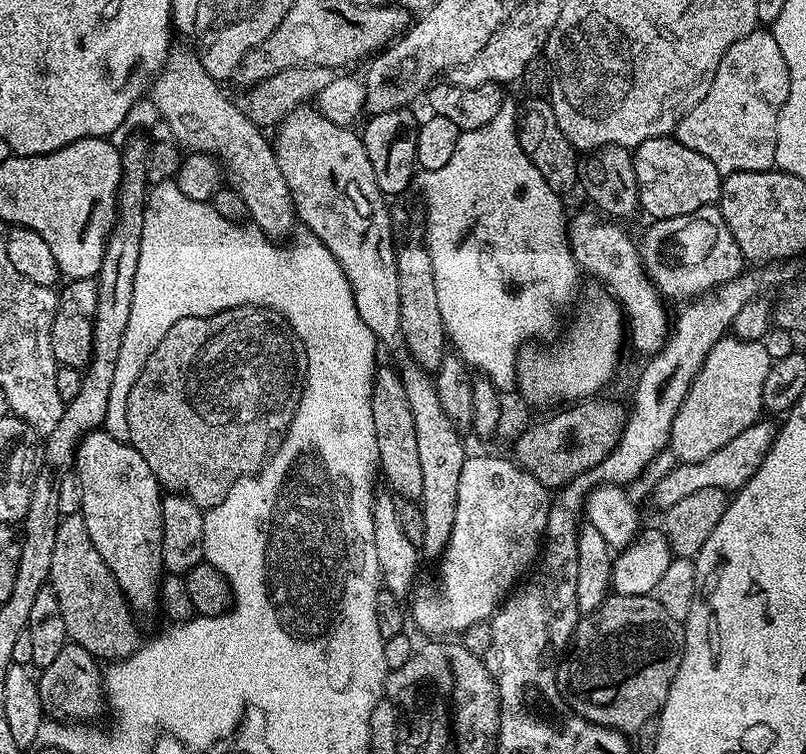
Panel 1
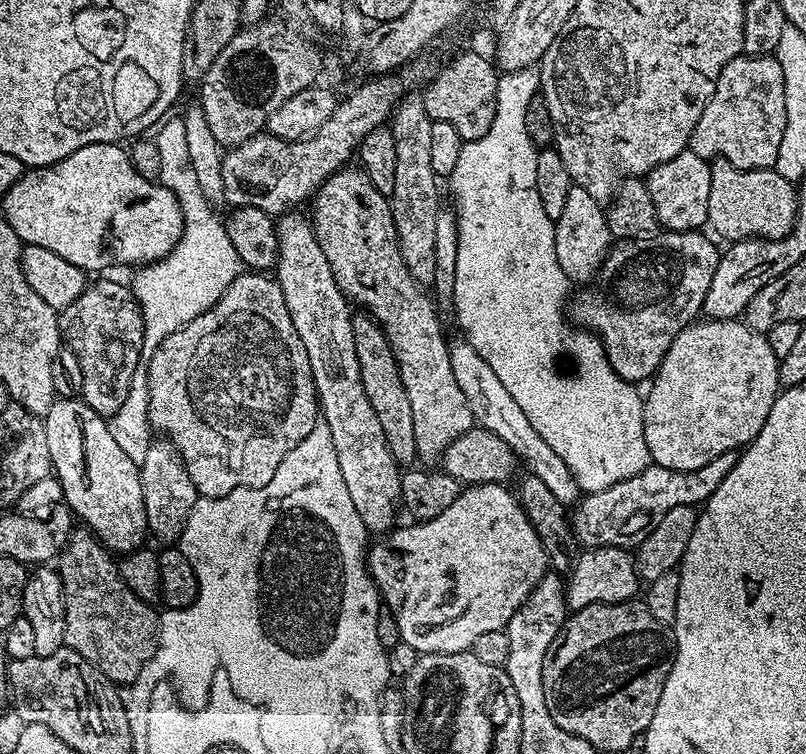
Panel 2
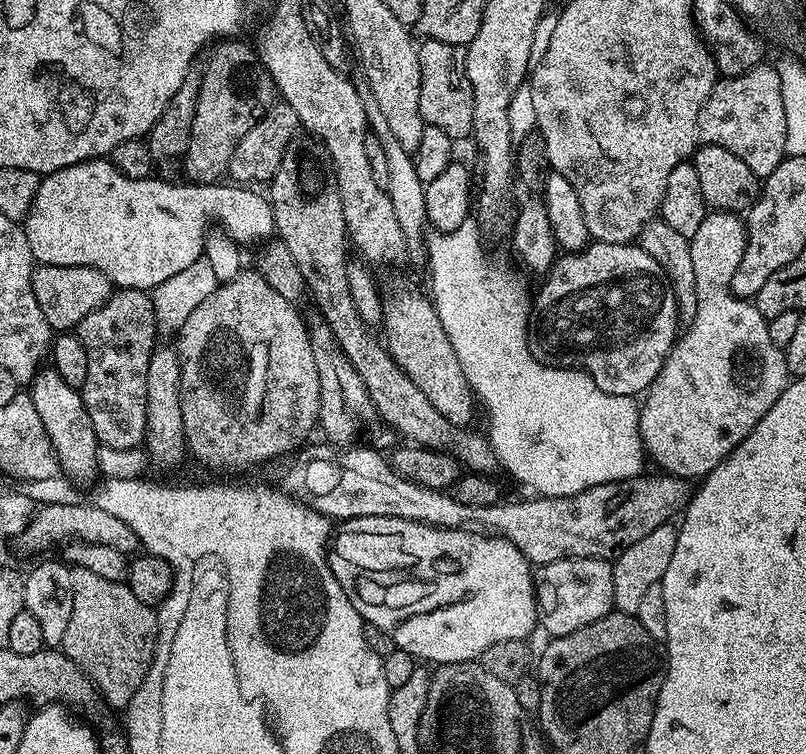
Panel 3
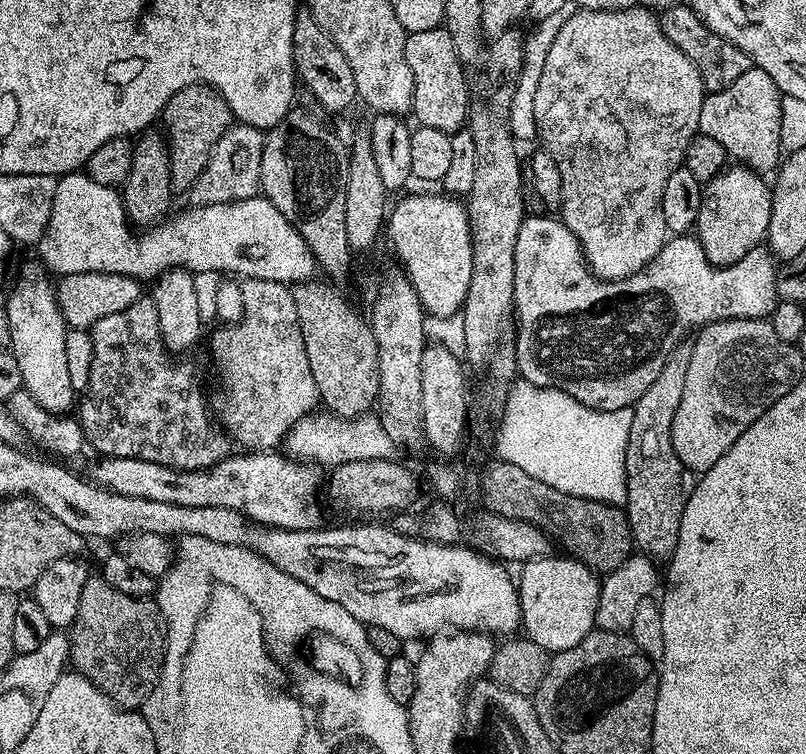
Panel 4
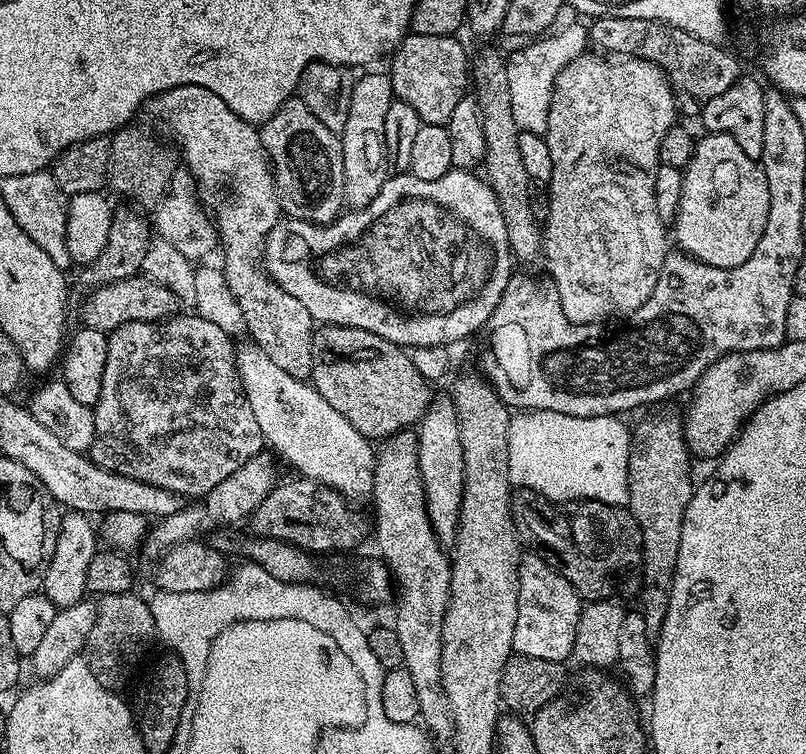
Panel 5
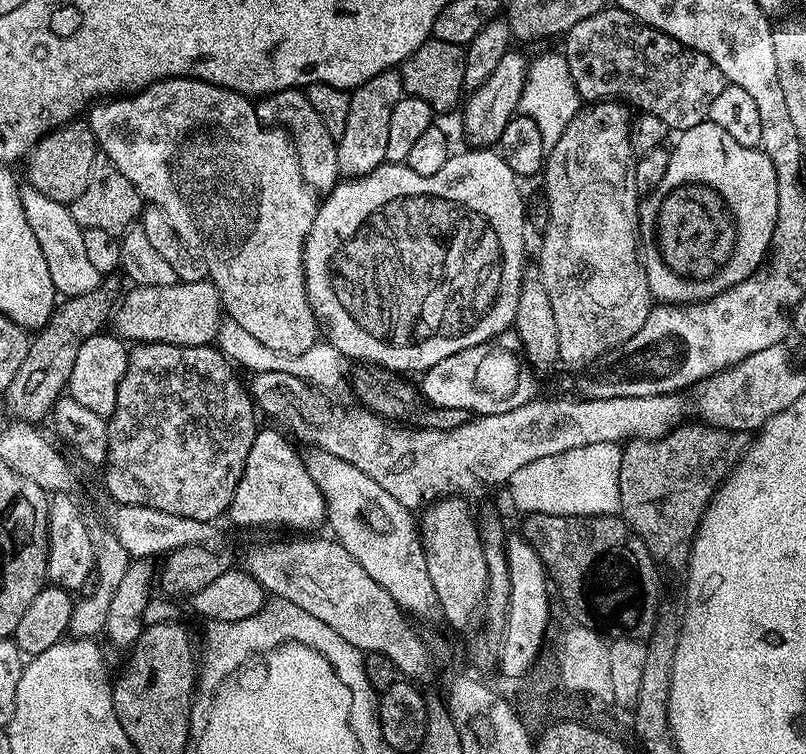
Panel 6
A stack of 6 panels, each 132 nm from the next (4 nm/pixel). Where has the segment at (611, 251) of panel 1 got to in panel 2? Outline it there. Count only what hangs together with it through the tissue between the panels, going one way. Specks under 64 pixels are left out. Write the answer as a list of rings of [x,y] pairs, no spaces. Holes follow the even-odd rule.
[[[573,186],[570,194],[566,194],[566,203],[562,214],[554,221],[554,254],[558,254],[558,266],[562,266],[562,274],[573,285],[584,286],[600,271],[600,265],[612,247],[614,238],[608,229],[608,217],[601,201],[590,198],[586,190]]]

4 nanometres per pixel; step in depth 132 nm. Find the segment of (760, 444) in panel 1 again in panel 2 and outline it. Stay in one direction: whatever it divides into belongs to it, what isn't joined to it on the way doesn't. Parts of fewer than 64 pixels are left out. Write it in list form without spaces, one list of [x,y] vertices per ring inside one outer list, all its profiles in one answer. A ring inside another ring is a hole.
[[[727,452],[698,470],[666,470],[662,466],[649,463],[646,470],[626,478],[601,492],[589,492],[571,509],[571,535],[589,548],[627,548],[635,549],[658,522],[662,514],[674,510],[674,506],[700,506],[718,490],[718,482],[730,474],[738,459],[736,452]]]

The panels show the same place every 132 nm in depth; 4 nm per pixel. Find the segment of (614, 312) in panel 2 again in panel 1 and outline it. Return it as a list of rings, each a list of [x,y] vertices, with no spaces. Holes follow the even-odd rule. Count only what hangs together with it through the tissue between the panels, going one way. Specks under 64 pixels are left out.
[[[707,204],[690,214],[682,214],[678,218],[652,220],[649,225],[644,232],[644,237],[639,237],[638,240],[640,261],[644,264],[644,272],[652,279],[652,285],[660,291],[665,301],[691,301],[745,271],[746,261],[742,250],[738,242],[734,242],[734,234],[730,234],[730,226],[726,226],[726,218],[722,218],[716,204]]]

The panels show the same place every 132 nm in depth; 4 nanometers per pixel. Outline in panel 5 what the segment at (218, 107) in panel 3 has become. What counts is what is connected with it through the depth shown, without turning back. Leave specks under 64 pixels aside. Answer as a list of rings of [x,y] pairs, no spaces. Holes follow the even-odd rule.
[[[125,126],[111,133],[112,163],[108,169],[107,187],[113,188],[118,195],[125,196],[128,199],[125,201],[141,209],[152,210],[168,191],[168,185],[178,168],[178,156],[171,147],[160,148],[154,137],[143,136],[138,129],[132,127]]]

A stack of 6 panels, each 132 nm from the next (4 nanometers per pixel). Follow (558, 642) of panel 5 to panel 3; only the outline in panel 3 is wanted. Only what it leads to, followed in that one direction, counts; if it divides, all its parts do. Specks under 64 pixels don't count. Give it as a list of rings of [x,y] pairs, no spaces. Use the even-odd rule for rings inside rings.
[[[570,558],[541,564],[535,569],[534,579],[538,624],[549,632],[549,637],[574,634],[574,630],[582,630],[582,626],[590,626],[590,622],[598,622],[598,618],[613,611],[614,574],[607,559]]]

